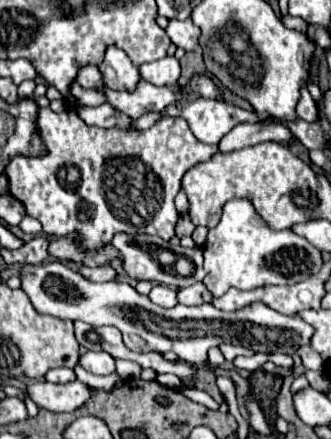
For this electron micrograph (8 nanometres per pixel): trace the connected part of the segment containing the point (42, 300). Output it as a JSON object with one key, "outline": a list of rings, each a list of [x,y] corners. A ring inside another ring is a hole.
{"outline":[[[51,261],[49,265],[25,265],[21,269],[21,281],[21,289],[29,295],[33,307],[39,313],[69,321],[81,319],[89,325],[117,327],[123,333],[125,345],[133,351],[173,351],[183,361],[199,367],[205,365],[207,351],[213,345],[233,343],[251,347],[261,353],[287,353],[291,357],[297,357],[297,347],[307,345],[313,335],[313,329],[305,321],[281,315],[261,303],[233,313],[219,311],[211,303],[195,307],[177,305],[173,309],[165,309],[155,305],[147,295],[137,293],[129,283],[93,283],[59,261]]]}

